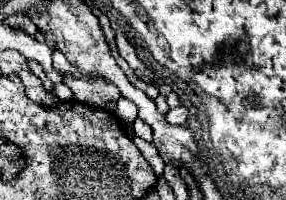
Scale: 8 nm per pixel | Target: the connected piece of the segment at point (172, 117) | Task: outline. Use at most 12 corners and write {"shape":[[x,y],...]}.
{"shape":[[185,106],[171,108],[167,120],[185,126],[189,110]]}

